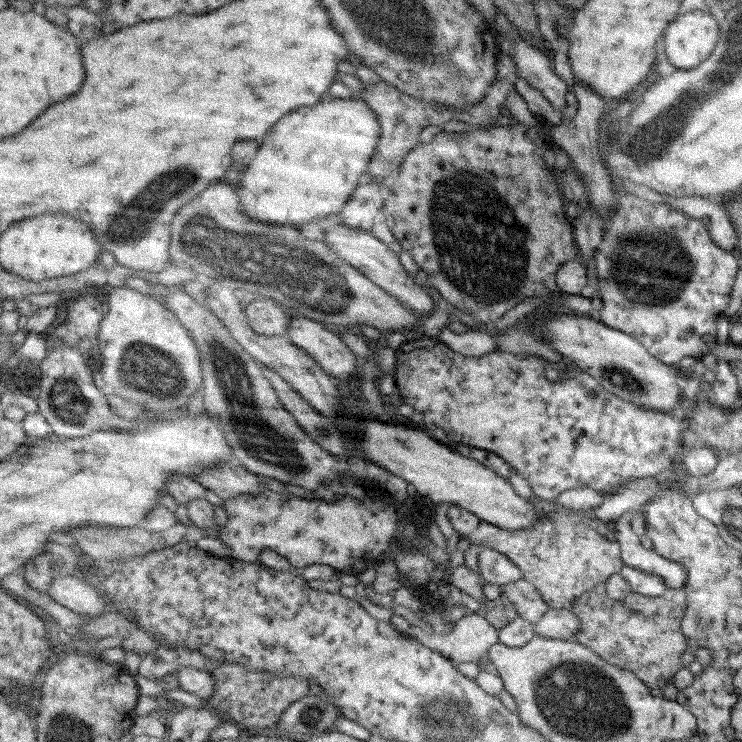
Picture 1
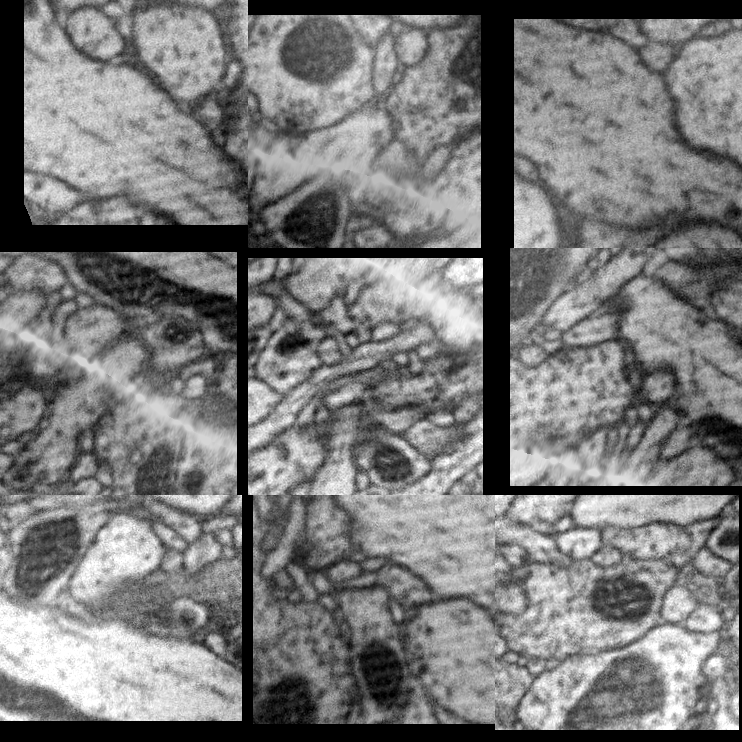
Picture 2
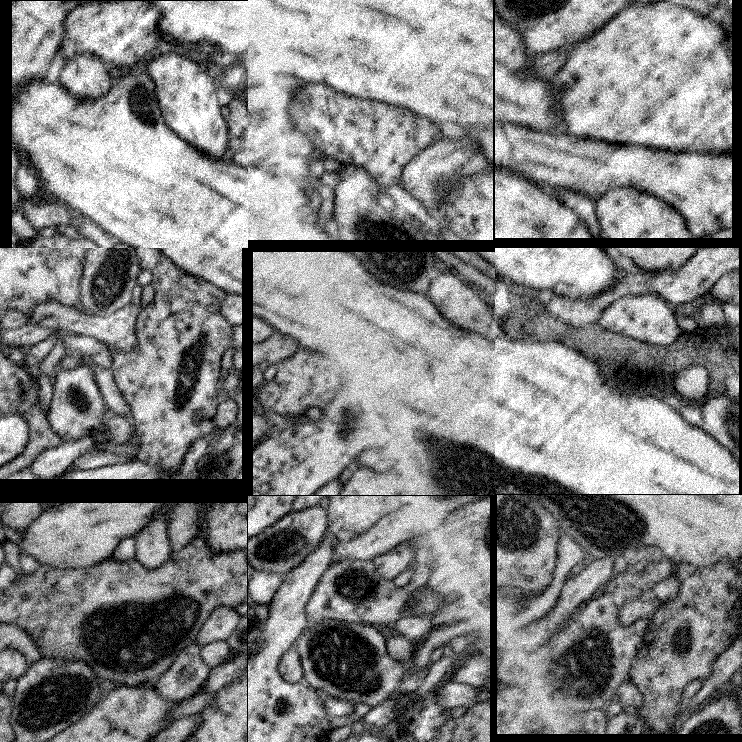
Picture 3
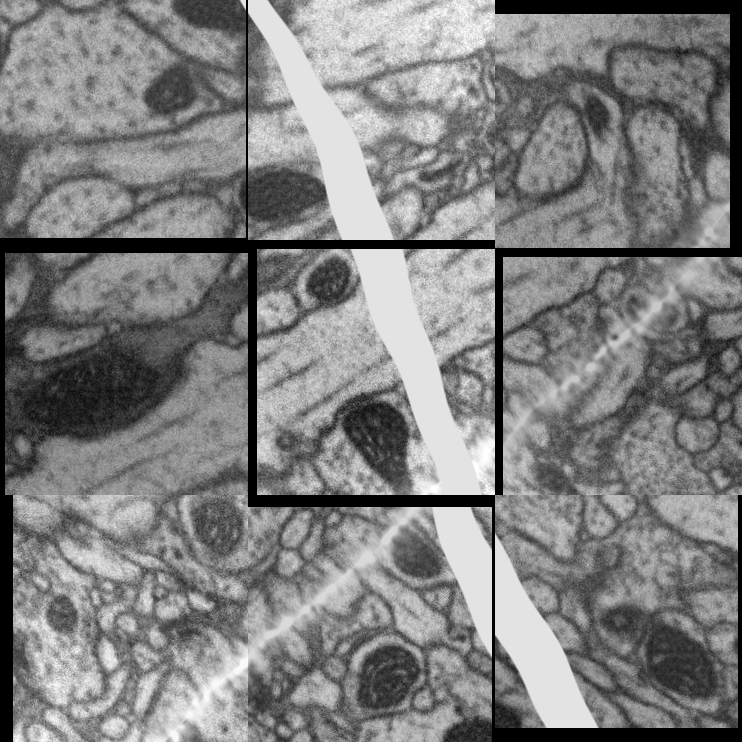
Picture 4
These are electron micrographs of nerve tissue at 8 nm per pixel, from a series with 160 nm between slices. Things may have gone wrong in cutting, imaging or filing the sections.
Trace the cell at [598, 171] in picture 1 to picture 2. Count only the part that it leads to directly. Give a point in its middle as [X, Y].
[372, 24]

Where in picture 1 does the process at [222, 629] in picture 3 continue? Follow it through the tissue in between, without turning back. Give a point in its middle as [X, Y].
[557, 625]

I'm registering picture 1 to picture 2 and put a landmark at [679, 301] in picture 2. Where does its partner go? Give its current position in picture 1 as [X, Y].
[335, 306]

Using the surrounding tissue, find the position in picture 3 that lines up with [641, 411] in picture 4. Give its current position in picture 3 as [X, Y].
[127, 393]

